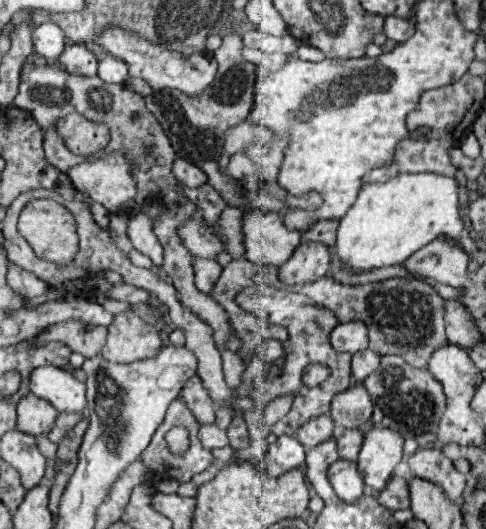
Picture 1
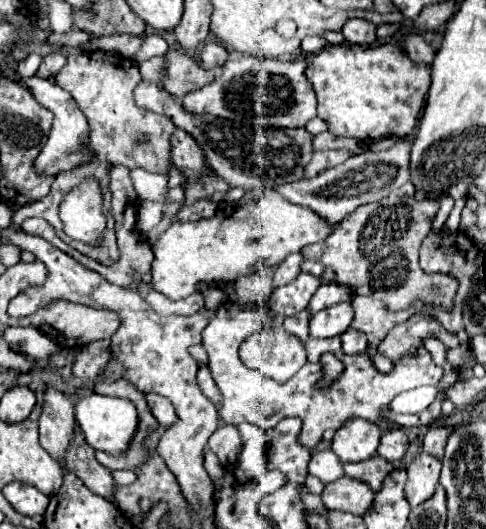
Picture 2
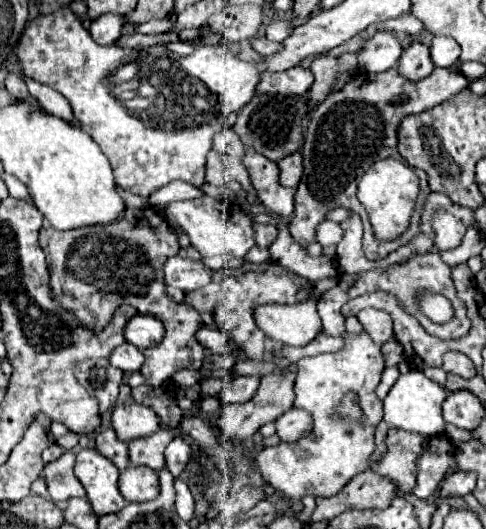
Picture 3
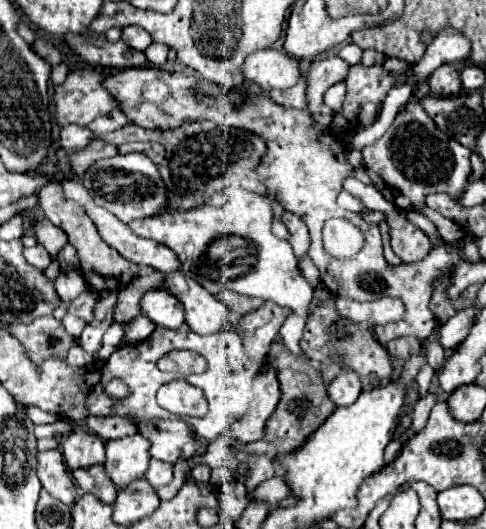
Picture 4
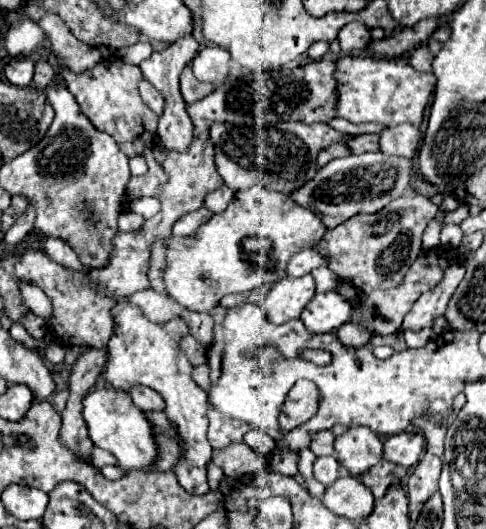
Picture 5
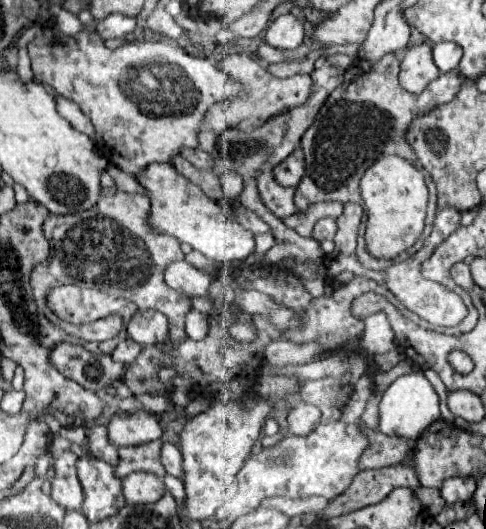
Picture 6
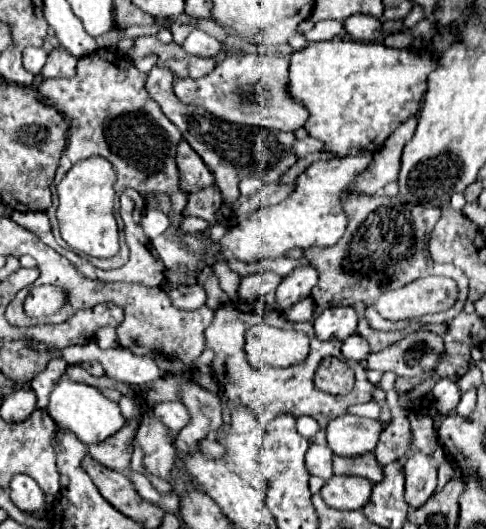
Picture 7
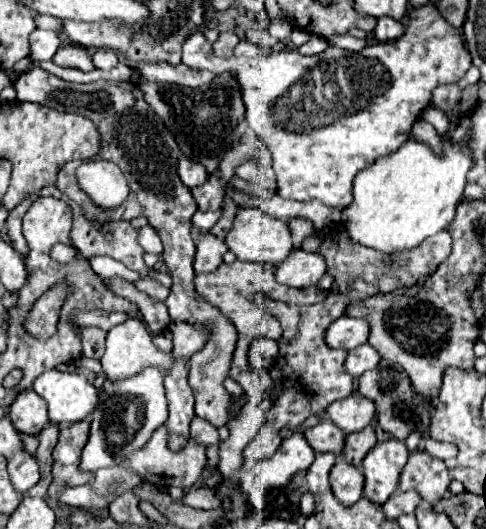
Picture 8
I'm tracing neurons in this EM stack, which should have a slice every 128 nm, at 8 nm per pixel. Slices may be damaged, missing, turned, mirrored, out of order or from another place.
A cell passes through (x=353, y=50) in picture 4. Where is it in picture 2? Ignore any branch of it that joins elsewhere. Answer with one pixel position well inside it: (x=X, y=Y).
(x=155, y=46)

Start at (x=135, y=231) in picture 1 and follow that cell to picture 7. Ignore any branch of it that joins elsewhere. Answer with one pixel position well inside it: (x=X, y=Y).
(x=155, y=223)

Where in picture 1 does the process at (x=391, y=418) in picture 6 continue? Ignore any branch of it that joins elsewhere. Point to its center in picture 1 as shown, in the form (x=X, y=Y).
(x=67, y=394)

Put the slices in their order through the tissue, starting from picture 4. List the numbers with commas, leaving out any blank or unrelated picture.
4, 5, 2, 7, 6, 3, 8, 1

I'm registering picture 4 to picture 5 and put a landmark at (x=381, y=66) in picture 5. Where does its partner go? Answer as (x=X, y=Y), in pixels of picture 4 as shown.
(x=104, y=66)

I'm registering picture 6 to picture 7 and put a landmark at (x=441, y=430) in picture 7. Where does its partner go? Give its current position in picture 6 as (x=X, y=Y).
(x=44, y=430)

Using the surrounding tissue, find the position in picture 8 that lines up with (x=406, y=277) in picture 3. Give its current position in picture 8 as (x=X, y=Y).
(x=79, y=277)

